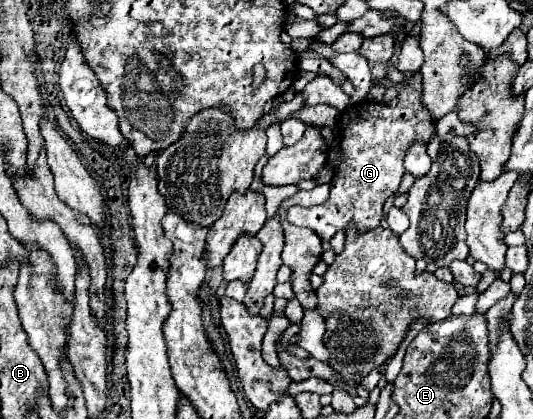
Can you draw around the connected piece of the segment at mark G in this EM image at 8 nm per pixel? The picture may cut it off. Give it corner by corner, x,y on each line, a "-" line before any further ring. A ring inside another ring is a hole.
416,71
406,81
406,87
398,93
396,107
388,107
384,103
374,101
360,101
358,107
346,107
340,117
342,161
334,169
328,201
310,209
292,207
288,211
288,221
292,225
312,229
322,241
330,241
336,231
348,231
348,227
354,227
358,233
376,229
382,219
384,201
392,193
396,193
406,173
402,165
406,151
416,141
430,143
432,139
434,125
430,121
428,111
424,111
420,103
420,93
422,81
420,71
-
384,151
388,151
388,155

